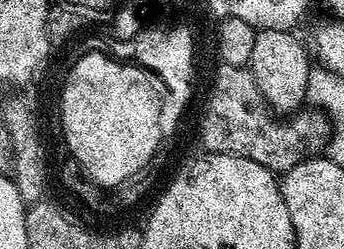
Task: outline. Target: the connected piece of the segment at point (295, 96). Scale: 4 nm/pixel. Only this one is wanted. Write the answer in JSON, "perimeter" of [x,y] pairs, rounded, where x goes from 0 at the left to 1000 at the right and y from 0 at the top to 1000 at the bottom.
{"perimeter":[[[805,116],[741,129],[724,281],[747,325],[747,357],[762,373],[779,430],[811,454],[855,454],[884,426],[892,398],[910,237],[895,193],[892,205],[881,193],[881,173],[863,145],[866,137]]]}

